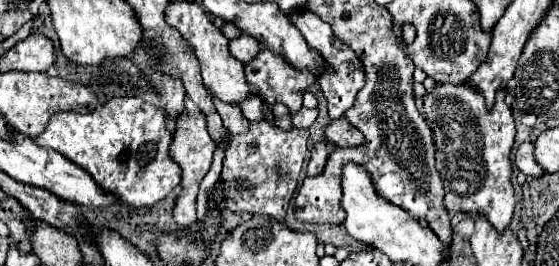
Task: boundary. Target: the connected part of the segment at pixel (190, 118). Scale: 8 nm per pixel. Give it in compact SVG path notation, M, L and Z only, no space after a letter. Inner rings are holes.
M184 99L186 111L184 115L176 121L176 133L174 133L174 141L170 147L170 155L172 159L180 165L182 169L182 191L176 199L176 207L174 207L174 221L178 223L178 227L182 227L184 231L192 231L192 227L196 225L196 195L198 195L198 185L204 179L204 175L210 171L212 165L212 155L216 149L214 139L210 137L208 129L206 129L206 121L204 121L204 113L200 111L200 107L196 107L196 103L192 103L192 99Z

